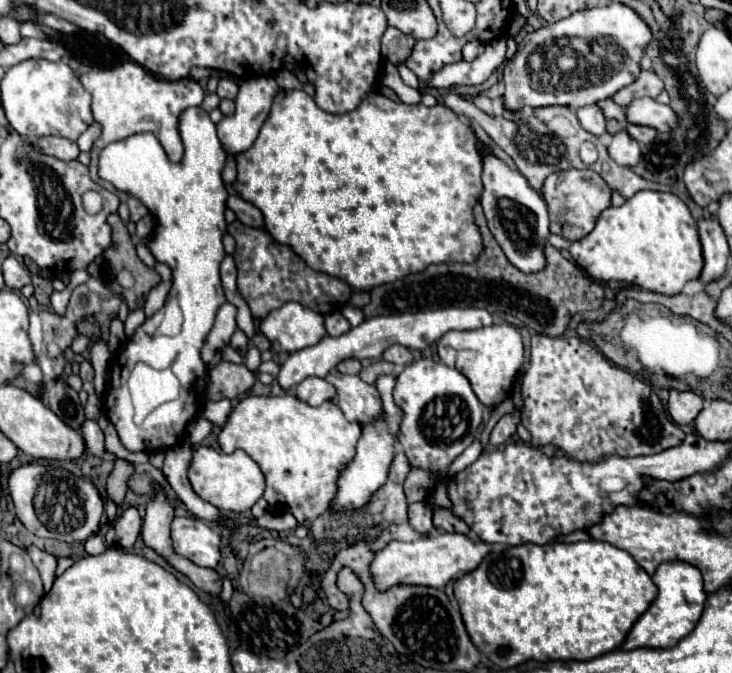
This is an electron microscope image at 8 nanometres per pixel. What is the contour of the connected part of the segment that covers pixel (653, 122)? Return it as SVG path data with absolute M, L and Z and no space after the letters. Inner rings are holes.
M638 98L634 102L630 102L626 108L626 120L630 124L638 124L638 126L650 126L658 132L666 132L678 126L678 116L674 114L674 110L670 106L658 104L652 98Z

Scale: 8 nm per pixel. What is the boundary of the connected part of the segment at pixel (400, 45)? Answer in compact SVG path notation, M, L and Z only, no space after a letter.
M388 28L382 36L382 56L392 64L400 64L410 56L414 44L416 40L412 36L402 34L396 28Z

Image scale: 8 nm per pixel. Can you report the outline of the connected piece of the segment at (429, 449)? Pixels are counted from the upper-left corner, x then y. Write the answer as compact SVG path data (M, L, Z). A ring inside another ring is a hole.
M416 360L396 376L394 402L402 408L404 420L400 438L410 466L426 468L434 474L446 474L448 466L476 438L482 426L482 404L470 388L468 378L442 362Z

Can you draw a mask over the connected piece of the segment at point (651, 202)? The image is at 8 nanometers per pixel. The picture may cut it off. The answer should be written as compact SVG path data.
M640 190L618 208L608 206L596 220L594 230L590 234L582 236L580 240L566 240L562 236L551 234L548 237L548 244L558 249L568 250L572 254L572 258L576 260L576 264L582 270L586 270L594 280L628 282L628 284L636 284L640 288L660 292L666 296L678 294L688 280L698 278L702 272L702 246L698 240L696 220L692 218L688 206L670 192Z

